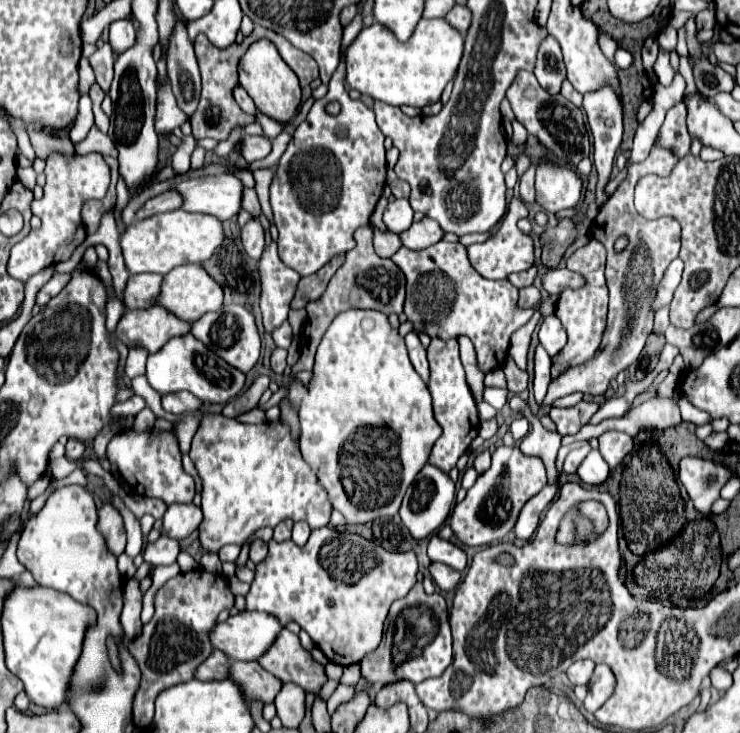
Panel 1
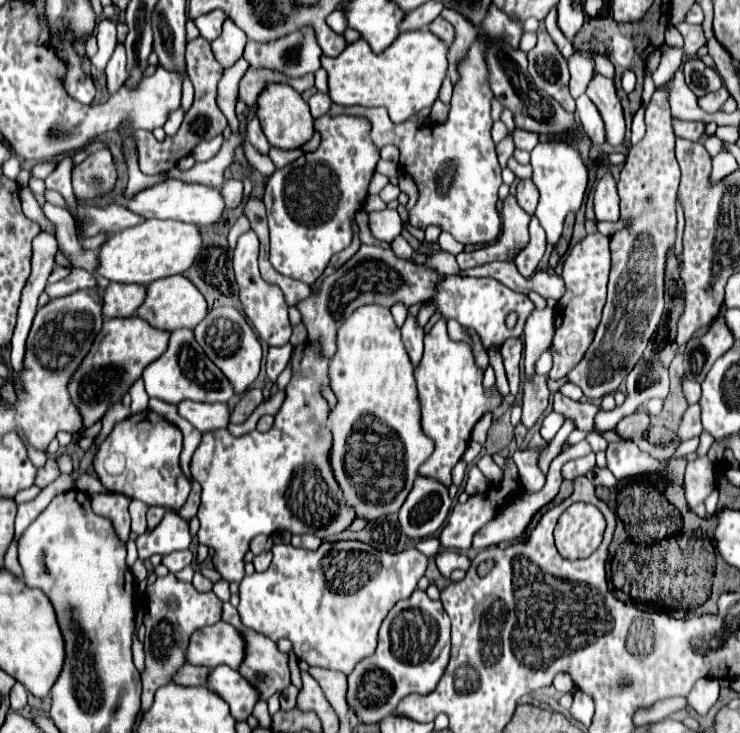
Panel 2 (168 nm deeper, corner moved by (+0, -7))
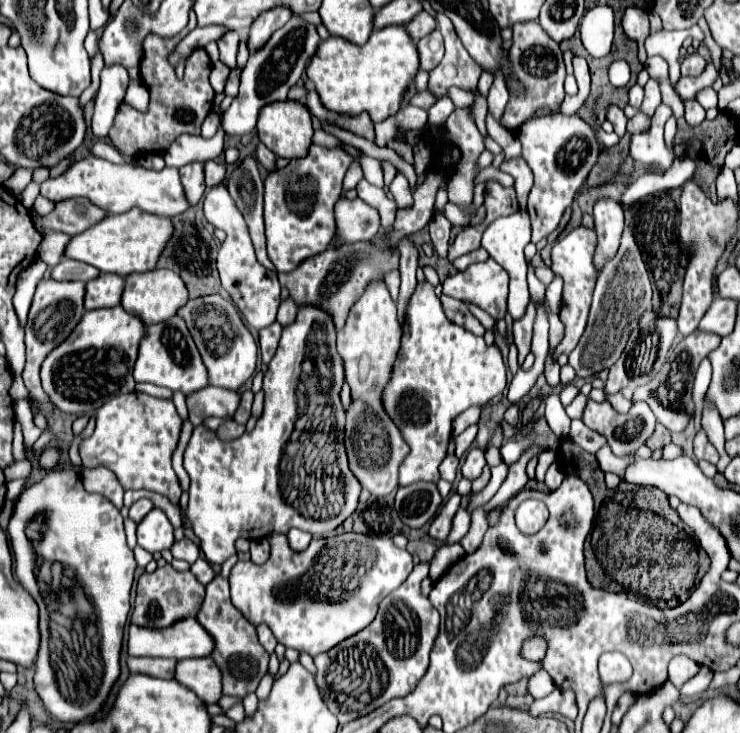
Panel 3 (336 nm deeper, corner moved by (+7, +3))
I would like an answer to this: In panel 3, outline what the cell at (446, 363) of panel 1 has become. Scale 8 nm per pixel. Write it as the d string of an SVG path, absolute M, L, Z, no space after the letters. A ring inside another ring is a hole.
M430 284L416 286L416 292L412 294L408 306L408 320L404 322L402 348L394 364L394 374L388 388L384 388L384 408L388 408L388 414L392 416L392 420L396 420L396 426L400 428L404 440L410 446L410 454L400 466L400 486L408 486L420 480L438 482L440 480L438 466L446 458L448 442L452 438L454 418L470 406L488 404L494 396L502 394L504 386L506 386L506 370L500 350L496 346L486 346L480 336L474 336L466 328L452 324L444 316L440 298L434 294L434 288Z

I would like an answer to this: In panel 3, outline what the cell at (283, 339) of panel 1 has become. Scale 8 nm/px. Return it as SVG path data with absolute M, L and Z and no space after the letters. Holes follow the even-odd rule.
M224 184L212 188L206 194L206 198L204 198L204 216L208 218L210 224L214 224L216 228L222 228L226 232L226 240L220 246L220 252L218 252L218 258L216 258L216 266L218 266L218 272L220 272L222 286L230 294L232 302L238 306L238 310L244 314L246 322L252 328L262 330L262 328L274 324L276 312L278 312L278 306L280 306L278 276L272 270L264 268L256 260L252 242L250 242L250 236L248 236L248 226L246 226L240 210L230 200L230 194L228 194Z

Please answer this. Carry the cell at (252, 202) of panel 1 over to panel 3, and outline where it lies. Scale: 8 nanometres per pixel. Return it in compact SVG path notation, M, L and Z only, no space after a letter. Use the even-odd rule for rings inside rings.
M214 160L206 162L206 186L214 188L224 184L226 180L226 164L218 164Z

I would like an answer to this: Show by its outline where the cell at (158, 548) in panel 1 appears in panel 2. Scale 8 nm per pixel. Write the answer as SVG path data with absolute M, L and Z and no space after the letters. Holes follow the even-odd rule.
M183 550L183 552L171 552L167 556L163 556L163 564L175 574L179 570L183 570L185 566L189 566L193 562L193 552L191 550Z

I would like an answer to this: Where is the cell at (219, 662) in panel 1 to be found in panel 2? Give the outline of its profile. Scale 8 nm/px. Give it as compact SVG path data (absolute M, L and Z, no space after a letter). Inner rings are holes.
M185 664L183 668L177 670L177 674L173 674L171 682L179 684L179 686L205 686L207 674L209 674L209 668L205 668L205 666Z

